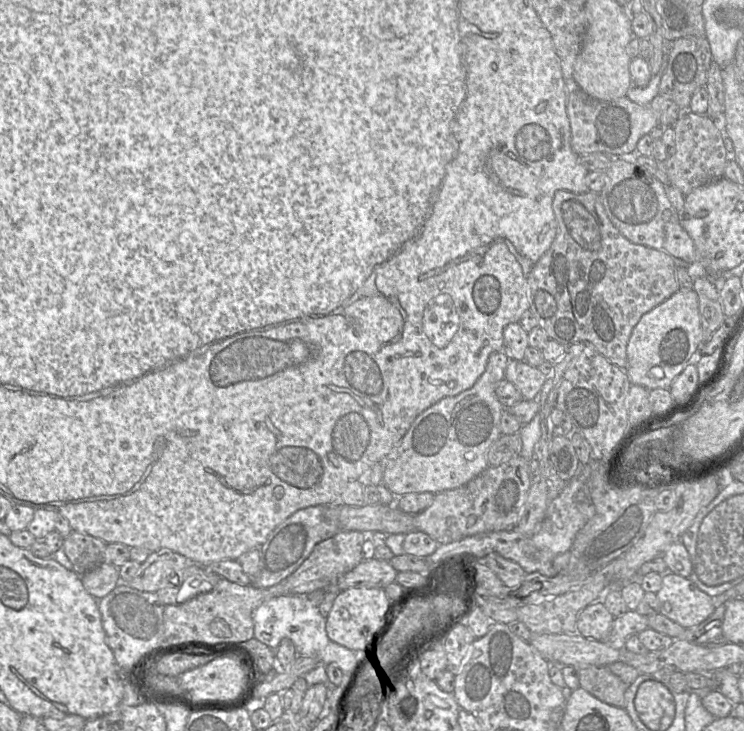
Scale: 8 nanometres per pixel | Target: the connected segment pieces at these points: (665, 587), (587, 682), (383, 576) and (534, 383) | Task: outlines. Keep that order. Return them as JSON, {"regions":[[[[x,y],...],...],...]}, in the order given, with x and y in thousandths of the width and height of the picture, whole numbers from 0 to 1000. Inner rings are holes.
{"regions":[[[[897,782],[890,788],[890,803],[882,811],[888,825],[888,840],[919,859],[929,859],[948,850],[961,834],[961,818],[941,807],[925,791]]],[[[819,911],[778,914],[778,936],[781,941],[806,959],[821,966],[840,970],[840,945],[844,941],[844,937],[841,937],[831,925],[824,922],[819,915]]],[[[505,763],[488,766],[452,795],[450,807],[462,808],[476,803],[517,804],[532,795],[534,785],[535,781],[522,767]]],[[[684,492],[677,518],[691,525],[703,547],[722,547],[734,521],[733,513],[722,502],[711,499],[704,492]]]]}

